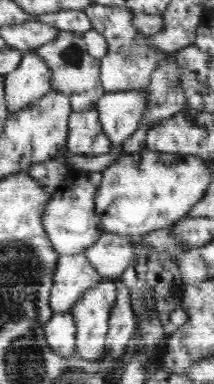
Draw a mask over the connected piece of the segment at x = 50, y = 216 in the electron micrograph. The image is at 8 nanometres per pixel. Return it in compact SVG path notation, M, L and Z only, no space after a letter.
M73 171L67 175L63 185L55 189L55 193L52 195L50 202L46 205L44 216L41 218L42 224L48 238L50 238L50 242L52 242L52 247L59 254L84 254L84 251L86 251L92 243L96 243L98 238L103 235L102 219L97 215L97 211L94 209L95 196L98 187L101 185L102 177L102 172Z

